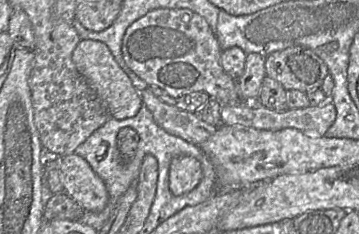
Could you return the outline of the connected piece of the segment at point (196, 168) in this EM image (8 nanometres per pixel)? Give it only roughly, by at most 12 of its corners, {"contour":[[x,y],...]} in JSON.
{"contour":[[189,155],[171,160],[168,180],[174,196],[196,188],[201,163]]}

